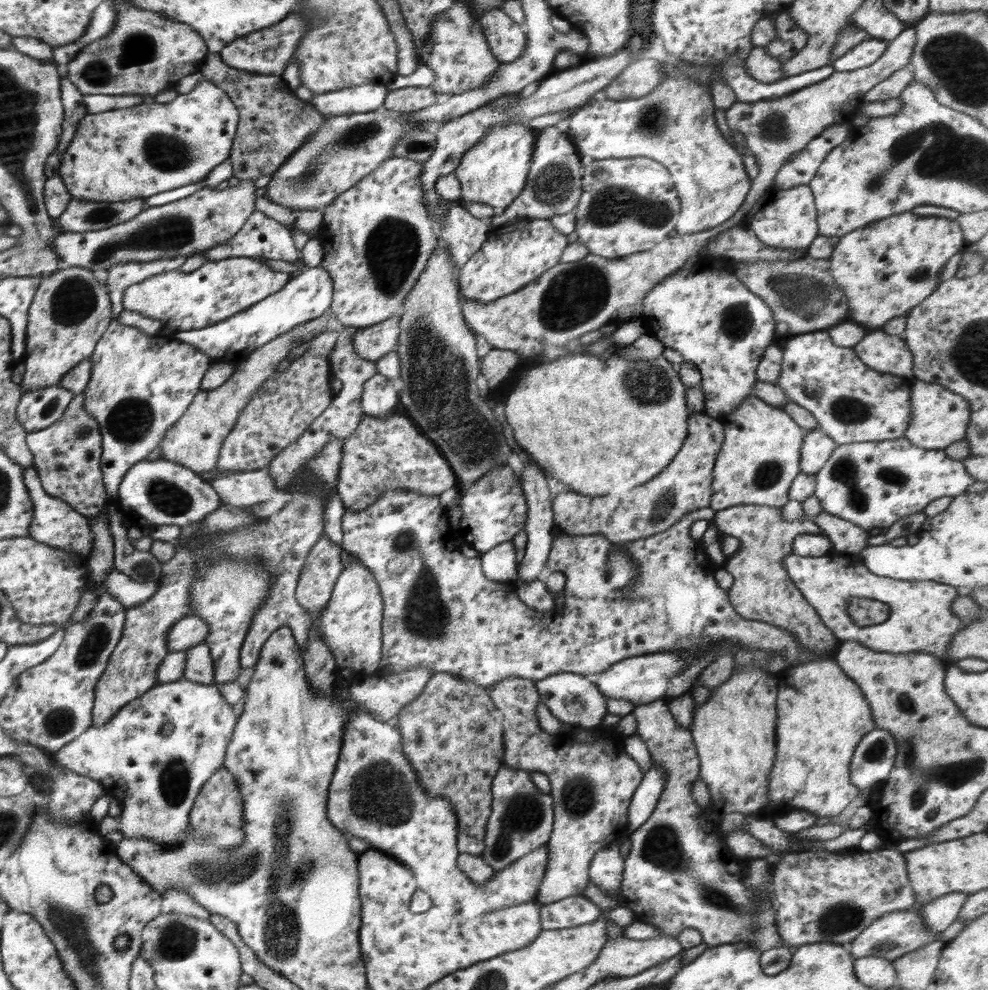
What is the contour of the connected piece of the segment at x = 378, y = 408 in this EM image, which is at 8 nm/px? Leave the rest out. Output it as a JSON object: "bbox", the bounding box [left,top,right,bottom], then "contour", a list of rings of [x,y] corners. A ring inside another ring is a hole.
{"bbox":[361,373,399,417],"contour":[[[376,373],[364,385],[361,405],[363,414],[384,417],[392,414],[394,406],[399,402],[398,385],[389,378]]]}

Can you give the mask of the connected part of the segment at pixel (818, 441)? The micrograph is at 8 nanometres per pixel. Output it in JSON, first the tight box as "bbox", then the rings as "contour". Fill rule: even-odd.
{"bbox":[800,428,837,474],"contour":[[[820,428],[808,430],[800,449],[800,470],[804,474],[816,474],[837,449],[837,444]]]}

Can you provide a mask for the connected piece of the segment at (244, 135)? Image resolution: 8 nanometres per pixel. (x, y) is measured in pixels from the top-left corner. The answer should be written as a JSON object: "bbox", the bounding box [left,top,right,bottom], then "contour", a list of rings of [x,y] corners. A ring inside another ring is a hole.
{"bbox":[201,53,325,180],"contour":[[[212,53],[204,59],[201,74],[215,86],[224,90],[239,112],[239,123],[235,132],[229,161],[233,176],[238,180],[256,180],[276,172],[292,154],[304,146],[309,136],[325,121],[310,100],[299,99],[281,76],[264,75],[245,71],[221,61],[220,54]]]}

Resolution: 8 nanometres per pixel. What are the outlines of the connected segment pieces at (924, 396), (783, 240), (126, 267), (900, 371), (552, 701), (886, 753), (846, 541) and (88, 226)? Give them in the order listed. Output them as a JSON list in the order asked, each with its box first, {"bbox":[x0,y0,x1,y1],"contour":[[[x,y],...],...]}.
[{"bbox":[905,379,971,450],"contour":[[[913,379],[911,385],[911,417],[905,436],[914,446],[928,450],[943,450],[952,442],[962,440],[971,419],[970,403],[944,386]]]},{"bbox":[742,185,819,253],"contour":[[[808,185],[781,189],[772,186],[762,193],[755,205],[743,216],[742,226],[747,227],[772,249],[792,249],[801,253],[819,235],[817,208],[813,192]]]},{"bbox":[106,257,184,320],"contour":[[[184,257],[161,258],[158,261],[118,263],[107,268],[106,286],[112,302],[114,320],[123,312],[123,295],[128,286],[147,280],[152,275],[178,270],[184,264]]]},{"bbox":[853,329,913,378],"contour":[[[878,329],[864,335],[853,349],[856,356],[874,370],[912,378],[913,356],[901,335],[889,335]]]},{"bbox":[536,673,607,730],"contour":[[[574,673],[551,674],[536,681],[540,702],[548,706],[548,710],[561,722],[586,730],[602,724],[607,712],[606,697],[587,675]]]},{"bbox":[850,727,896,789],"contour":[[[876,727],[865,734],[850,763],[850,780],[859,789],[876,786],[895,766],[896,741],[887,730]]]},{"bbox":[812,513,869,555],"contour":[[[818,513],[812,522],[824,532],[833,544],[834,553],[843,555],[859,555],[860,550],[867,547],[869,531],[856,526],[848,520],[834,514]]]},{"bbox":[57,199,146,233],"contour":[[[72,199],[64,212],[57,217],[62,231],[85,233],[104,230],[130,221],[146,209],[145,199],[122,202],[94,202]]]}]

